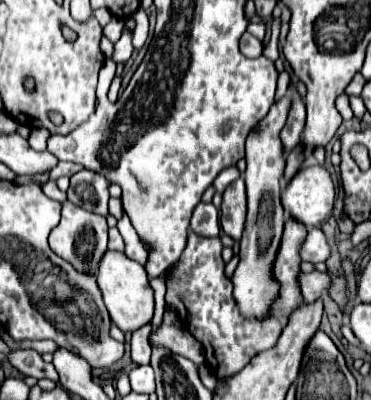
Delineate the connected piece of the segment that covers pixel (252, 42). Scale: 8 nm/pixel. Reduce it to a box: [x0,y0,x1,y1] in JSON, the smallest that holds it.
[240,35,262,57]

